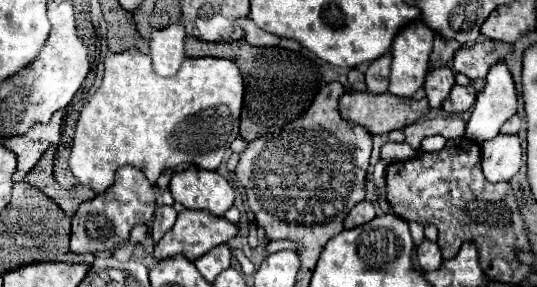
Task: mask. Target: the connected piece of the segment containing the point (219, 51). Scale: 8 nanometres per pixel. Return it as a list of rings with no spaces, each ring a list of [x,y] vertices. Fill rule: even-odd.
[[[240,40],[214,44],[212,52],[198,52],[198,58],[200,56],[224,56],[238,64],[242,76],[250,76],[250,80],[244,82],[246,96],[240,118],[240,136],[246,142],[252,142],[272,132],[274,128],[282,128],[284,124],[302,116],[320,90],[320,60],[310,52],[290,52],[284,48],[252,48],[250,44],[244,44],[244,40]]]

